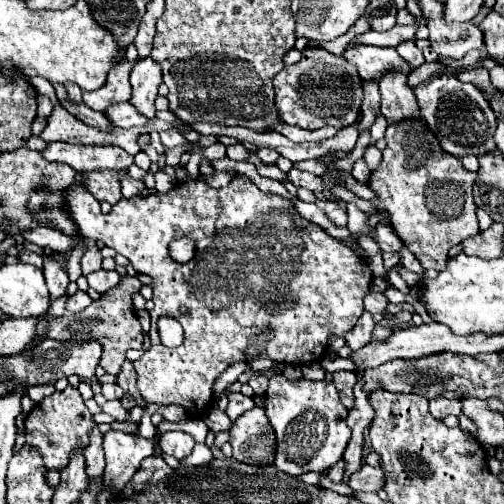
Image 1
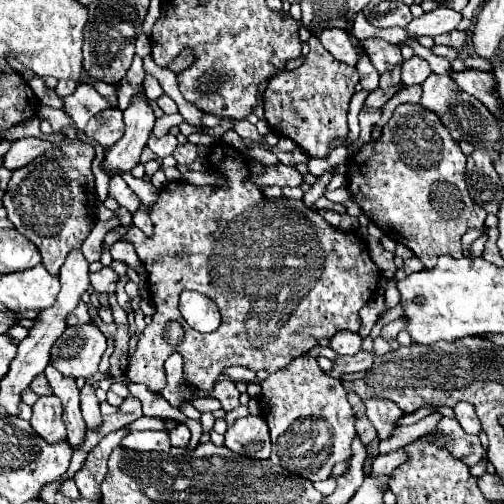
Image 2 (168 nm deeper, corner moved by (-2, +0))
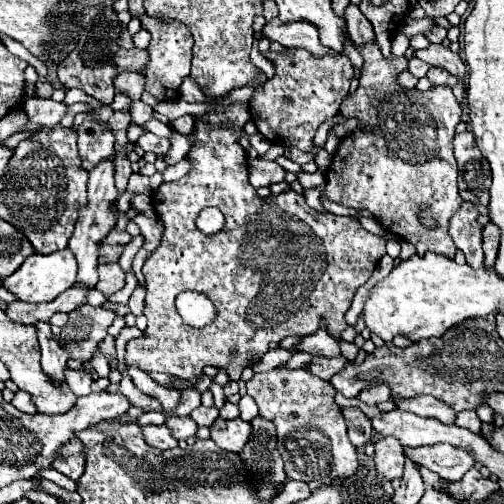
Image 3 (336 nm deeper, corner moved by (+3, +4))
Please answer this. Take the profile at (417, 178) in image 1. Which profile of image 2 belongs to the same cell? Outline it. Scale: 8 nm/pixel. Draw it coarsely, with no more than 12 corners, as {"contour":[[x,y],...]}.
{"contour":[[399,105],[347,191],[427,269],[487,213],[439,115]]}

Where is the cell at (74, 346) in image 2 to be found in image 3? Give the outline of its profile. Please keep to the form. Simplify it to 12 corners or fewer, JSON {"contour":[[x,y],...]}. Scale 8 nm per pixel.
{"contour":[[82,305],[70,313],[60,347],[88,361],[114,313]]}

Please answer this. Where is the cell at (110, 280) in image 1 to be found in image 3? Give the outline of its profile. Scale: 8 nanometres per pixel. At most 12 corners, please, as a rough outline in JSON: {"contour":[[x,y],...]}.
{"contour":[[118,263],[98,265],[96,289],[106,297],[124,287]]}

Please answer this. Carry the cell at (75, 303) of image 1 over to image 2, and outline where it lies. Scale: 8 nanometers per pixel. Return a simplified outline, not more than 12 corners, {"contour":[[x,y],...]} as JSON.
{"contour":[[81,301],[67,315],[67,325],[89,323],[87,305]]}

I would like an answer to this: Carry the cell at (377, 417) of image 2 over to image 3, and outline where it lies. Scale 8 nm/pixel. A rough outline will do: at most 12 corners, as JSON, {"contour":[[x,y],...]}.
{"contour":[[386,385],[364,389],[358,399],[366,405],[390,399]]}

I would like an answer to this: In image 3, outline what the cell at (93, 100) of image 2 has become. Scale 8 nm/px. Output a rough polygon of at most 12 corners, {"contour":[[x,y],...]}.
{"contour":[[28,97],[26,129],[54,127],[68,111],[64,101]]}

